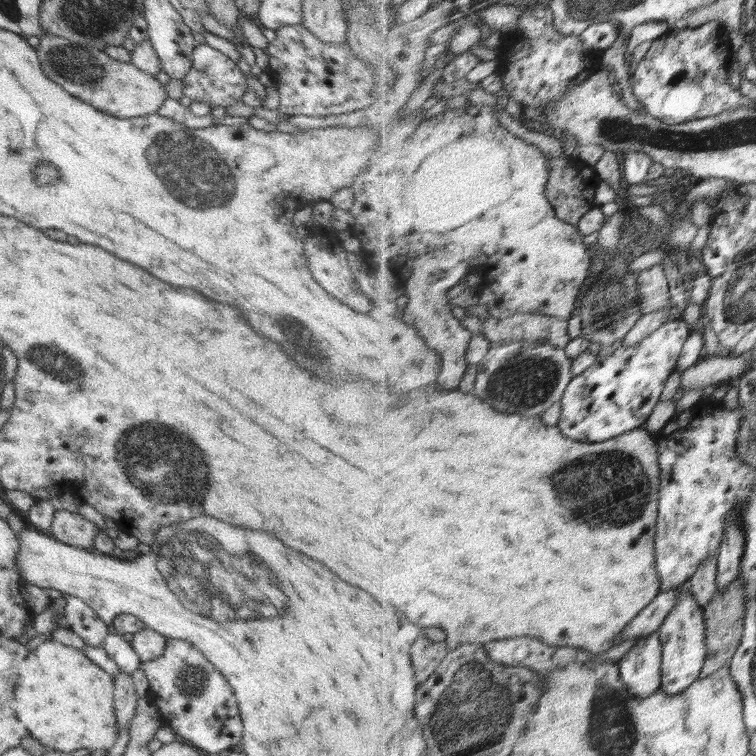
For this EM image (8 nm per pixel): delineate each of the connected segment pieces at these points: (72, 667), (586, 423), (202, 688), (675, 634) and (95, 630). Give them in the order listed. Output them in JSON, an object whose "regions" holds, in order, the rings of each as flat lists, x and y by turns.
{"regions":[[[50,638,31,650,20,665,19,683,14,689,15,715,32,738,43,744,46,750,72,752,79,748,106,750,119,738,114,710,113,678,103,668,94,664,81,649,67,646]],[[684,319,676,322,670,321,638,344,632,346,622,344,613,354,600,357,596,364,588,368,584,374,574,377,562,400,563,417,558,426,563,433,579,441,595,443,604,442,642,428,650,420,658,402,662,402,664,388,666,388,670,376,679,369,678,363,683,348,693,331,688,328]],[[166,637,166,640,164,654,158,656,156,660,142,662,140,669,144,671,150,683,149,690,152,690,152,694,154,694,153,704,166,718,166,722,172,727,177,739,212,754,218,754,241,744,243,724,240,720,237,700,233,688,228,684,223,674,220,674,220,671,216,670,193,644,174,638]],[[690,584,682,586,678,595,678,606,667,618,663,628,658,632,664,641,663,688,668,694,680,694,691,688,701,678,709,657,709,642,707,634,707,618,705,610,700,606]],[[66,596,63,611,63,625,78,634,86,645,100,647,109,632,107,625,80,598]]]}

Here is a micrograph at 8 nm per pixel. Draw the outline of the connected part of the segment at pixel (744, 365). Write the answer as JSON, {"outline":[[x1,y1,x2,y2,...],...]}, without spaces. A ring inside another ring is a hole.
{"outline":[[748,351,741,355,716,353,715,356,699,362,682,373,683,392,706,388,710,384,717,384,730,378,737,382,751,368,753,352]]}

